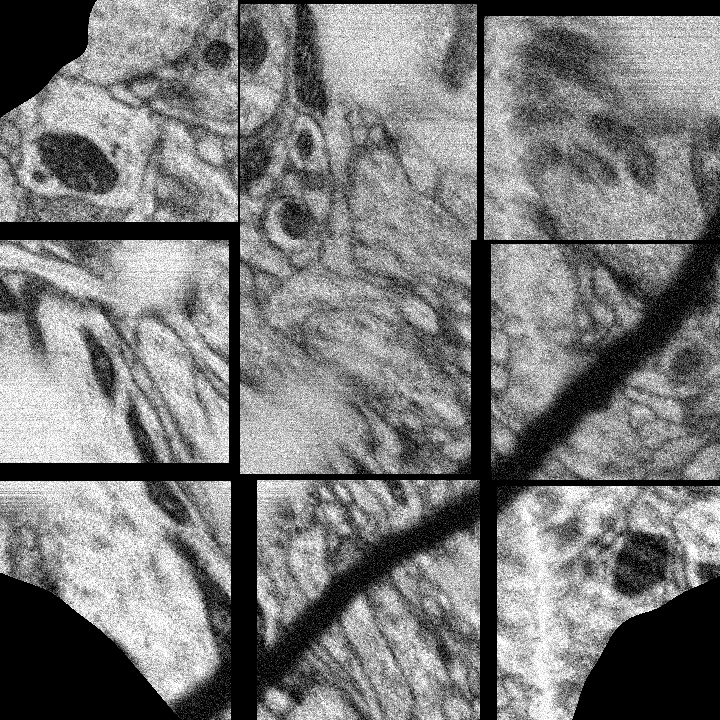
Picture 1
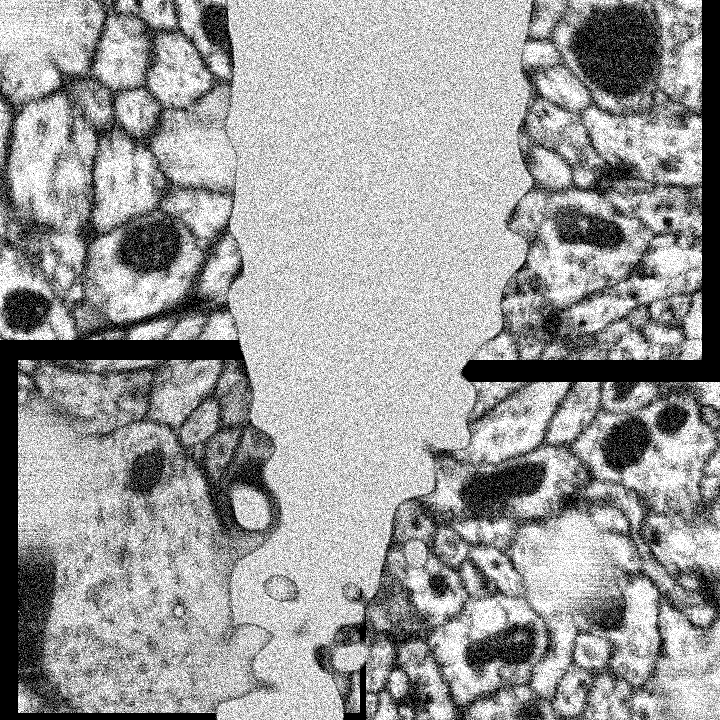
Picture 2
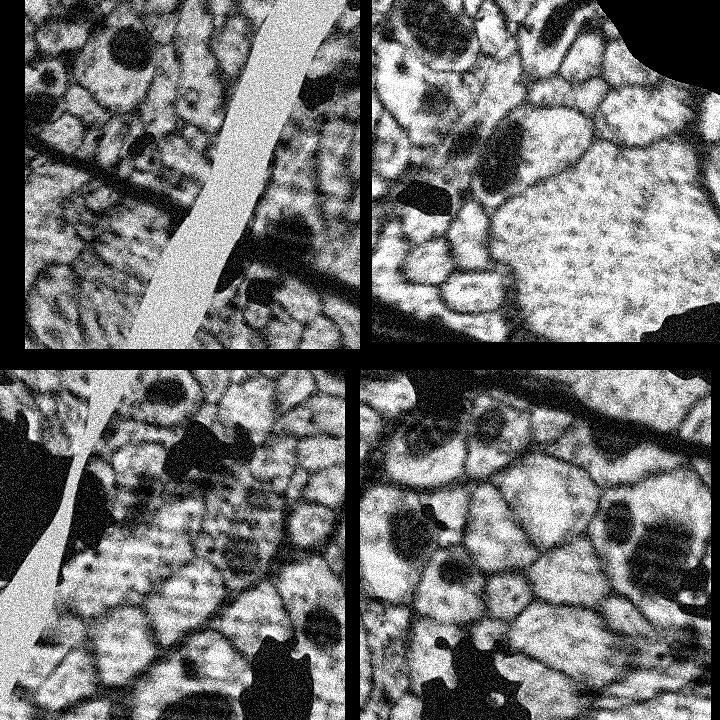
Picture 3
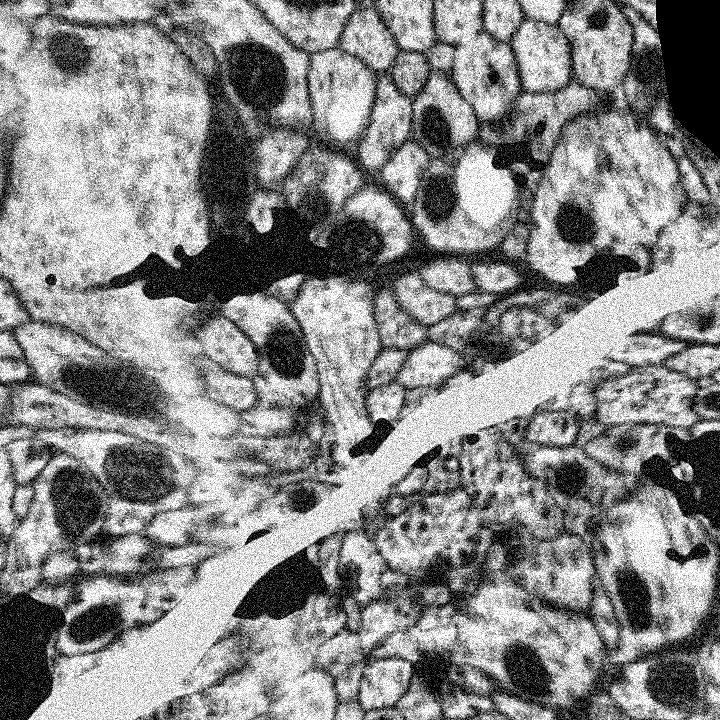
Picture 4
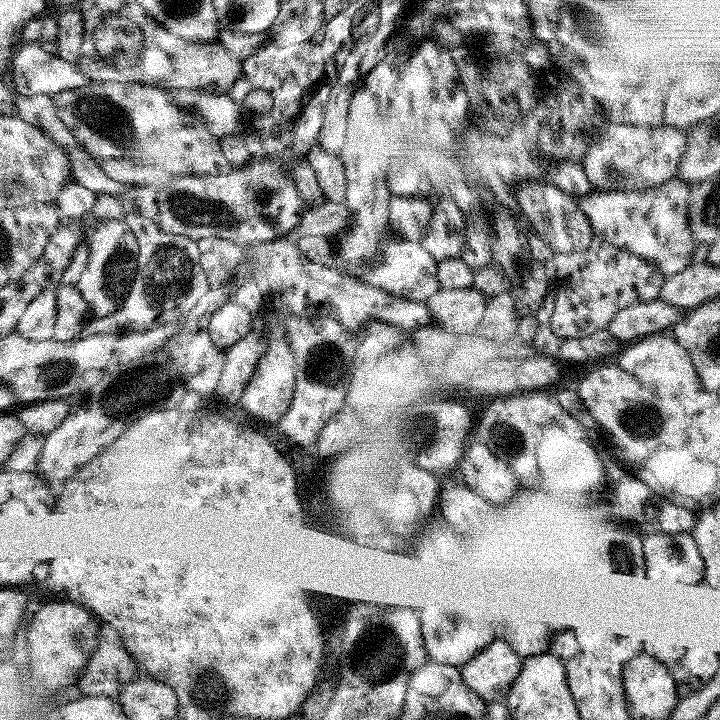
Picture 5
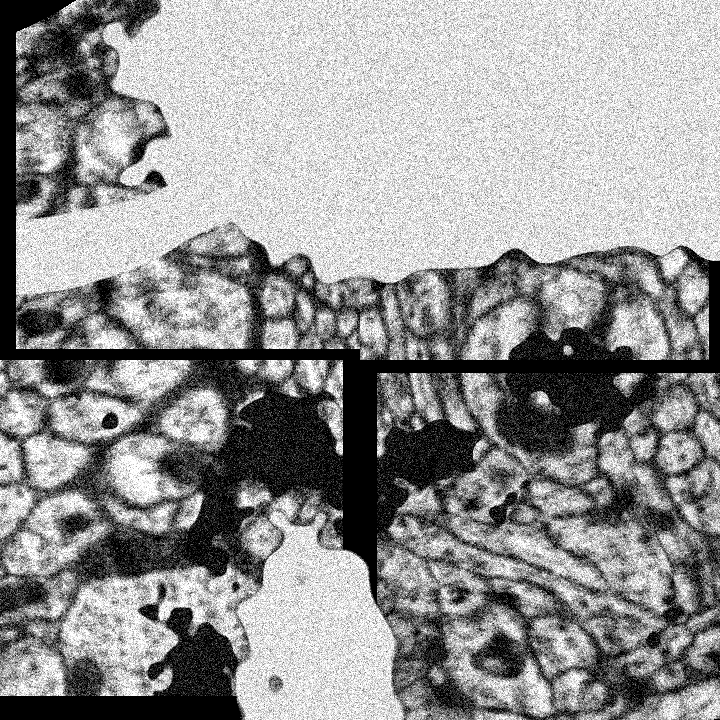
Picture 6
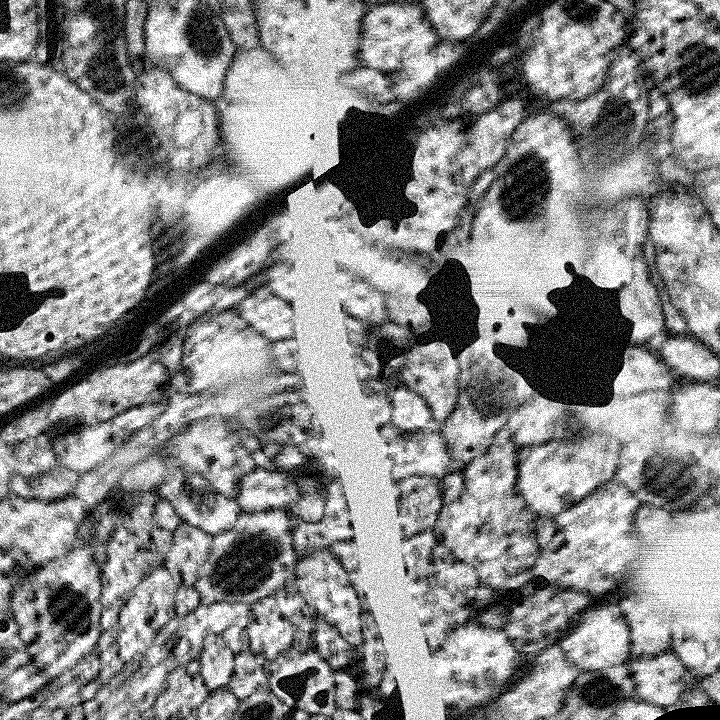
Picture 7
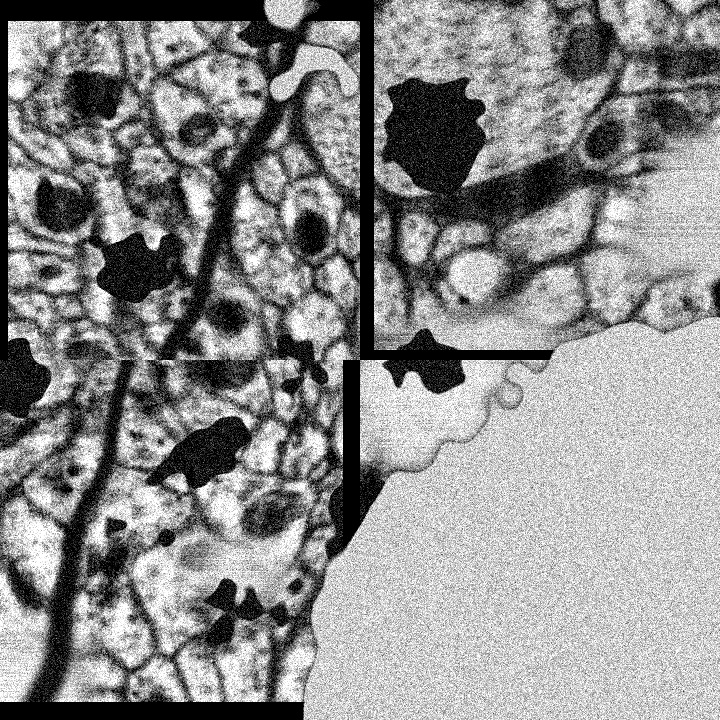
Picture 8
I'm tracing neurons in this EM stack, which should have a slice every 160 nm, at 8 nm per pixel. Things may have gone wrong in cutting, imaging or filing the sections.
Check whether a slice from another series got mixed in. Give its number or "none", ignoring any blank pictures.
1

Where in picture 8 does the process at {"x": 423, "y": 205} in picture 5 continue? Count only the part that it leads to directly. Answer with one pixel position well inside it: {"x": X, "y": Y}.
{"x": 266, "y": 445}

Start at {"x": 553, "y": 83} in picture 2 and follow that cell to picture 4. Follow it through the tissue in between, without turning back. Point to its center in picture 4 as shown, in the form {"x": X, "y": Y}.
{"x": 385, "y": 405}

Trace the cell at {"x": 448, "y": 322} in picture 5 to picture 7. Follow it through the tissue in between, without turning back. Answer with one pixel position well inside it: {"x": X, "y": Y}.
{"x": 278, "y": 320}

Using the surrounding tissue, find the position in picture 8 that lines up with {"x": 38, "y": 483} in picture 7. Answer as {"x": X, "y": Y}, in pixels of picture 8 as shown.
{"x": 199, "y": 195}

